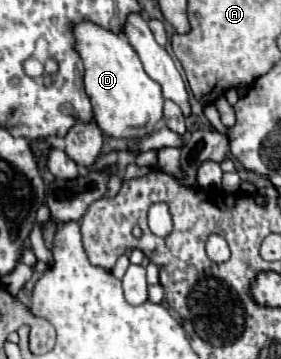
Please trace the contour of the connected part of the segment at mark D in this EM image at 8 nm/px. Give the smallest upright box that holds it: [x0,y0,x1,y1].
[71,20,163,138]

